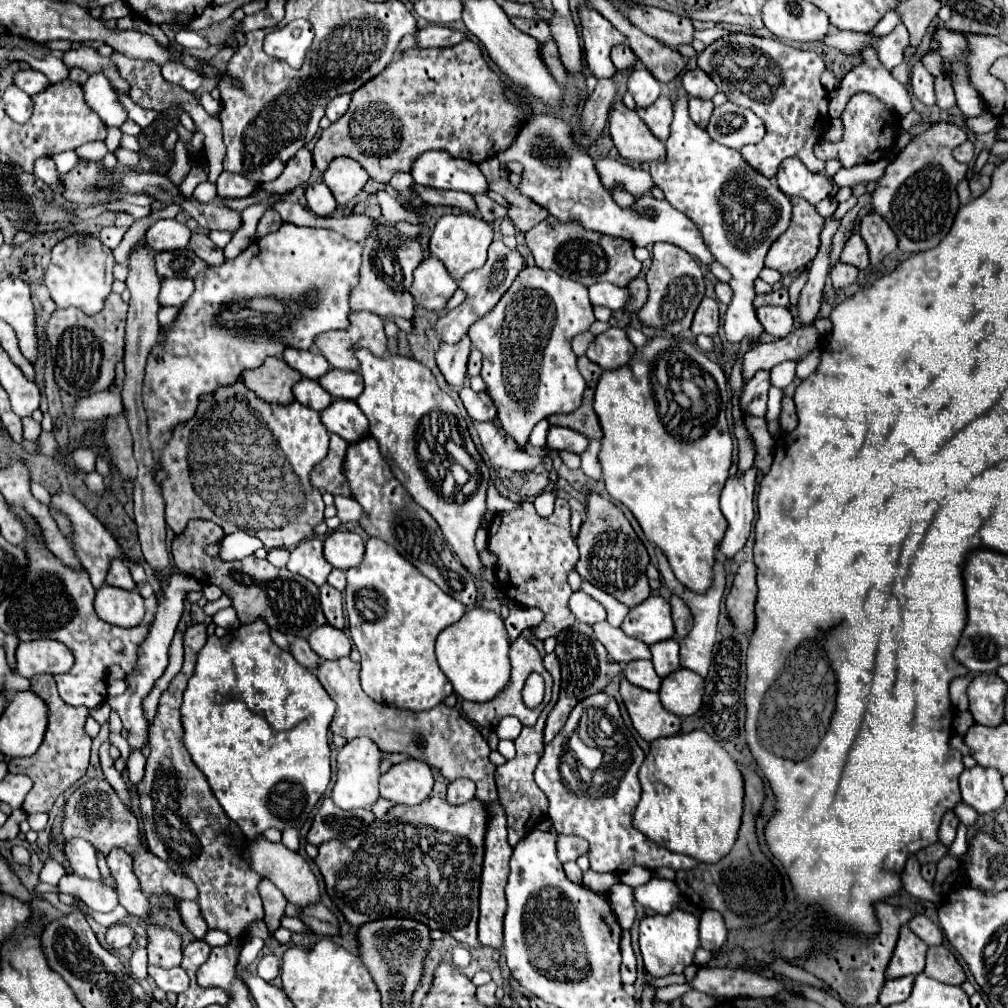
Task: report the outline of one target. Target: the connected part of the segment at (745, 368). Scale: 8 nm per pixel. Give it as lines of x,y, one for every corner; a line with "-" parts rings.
814,325
800,327
792,331
790,335
770,341
770,343
758,343
754,345
746,355
744,355
744,365
742,365
742,377
744,381
752,379
752,375
760,369
772,369
774,365
788,361
788,359
802,359
802,355
808,355
812,349
818,347
820,335

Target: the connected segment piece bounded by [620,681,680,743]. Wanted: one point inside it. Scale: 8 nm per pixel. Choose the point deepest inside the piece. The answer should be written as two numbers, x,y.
651,720

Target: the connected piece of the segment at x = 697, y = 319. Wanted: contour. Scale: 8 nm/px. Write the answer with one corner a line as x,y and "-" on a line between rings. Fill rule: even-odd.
704,297
696,315
694,315
694,321
692,321
692,333
694,335
716,335
720,327
720,311
718,311
718,301
716,299
710,299
710,297

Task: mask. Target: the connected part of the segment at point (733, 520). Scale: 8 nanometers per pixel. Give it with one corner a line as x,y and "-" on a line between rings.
752,467
744,477
730,477
720,497
720,511
728,521
728,529
718,545
718,551
732,559
748,541
754,519
754,485
756,469

